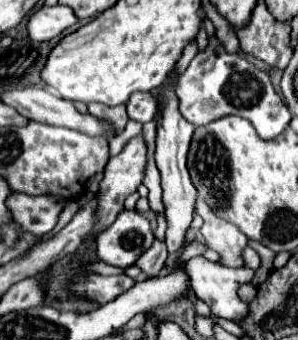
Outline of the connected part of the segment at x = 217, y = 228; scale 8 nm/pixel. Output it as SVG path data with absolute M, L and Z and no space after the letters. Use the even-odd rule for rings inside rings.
M197 199L195 213L203 217L203 227L201 233L205 237L205 245L213 251L219 253L219 263L225 267L245 267L245 261L241 257L243 249L247 247L247 237L237 231L231 223L225 223L223 219L217 219L209 207L205 207L203 199Z

